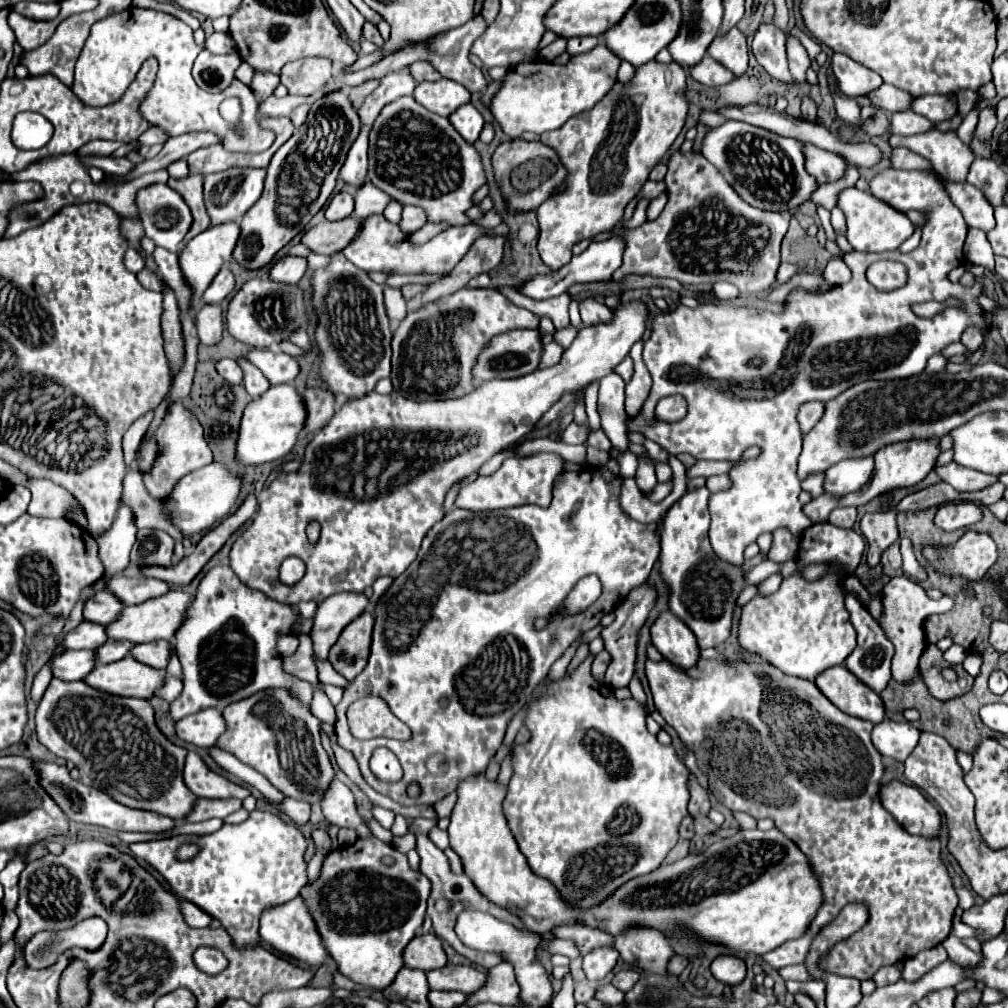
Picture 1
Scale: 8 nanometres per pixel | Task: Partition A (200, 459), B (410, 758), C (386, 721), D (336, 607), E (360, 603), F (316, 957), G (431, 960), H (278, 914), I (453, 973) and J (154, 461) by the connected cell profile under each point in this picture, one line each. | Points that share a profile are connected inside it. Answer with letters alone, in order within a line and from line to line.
A J
B
C
D E
F H
G
I

